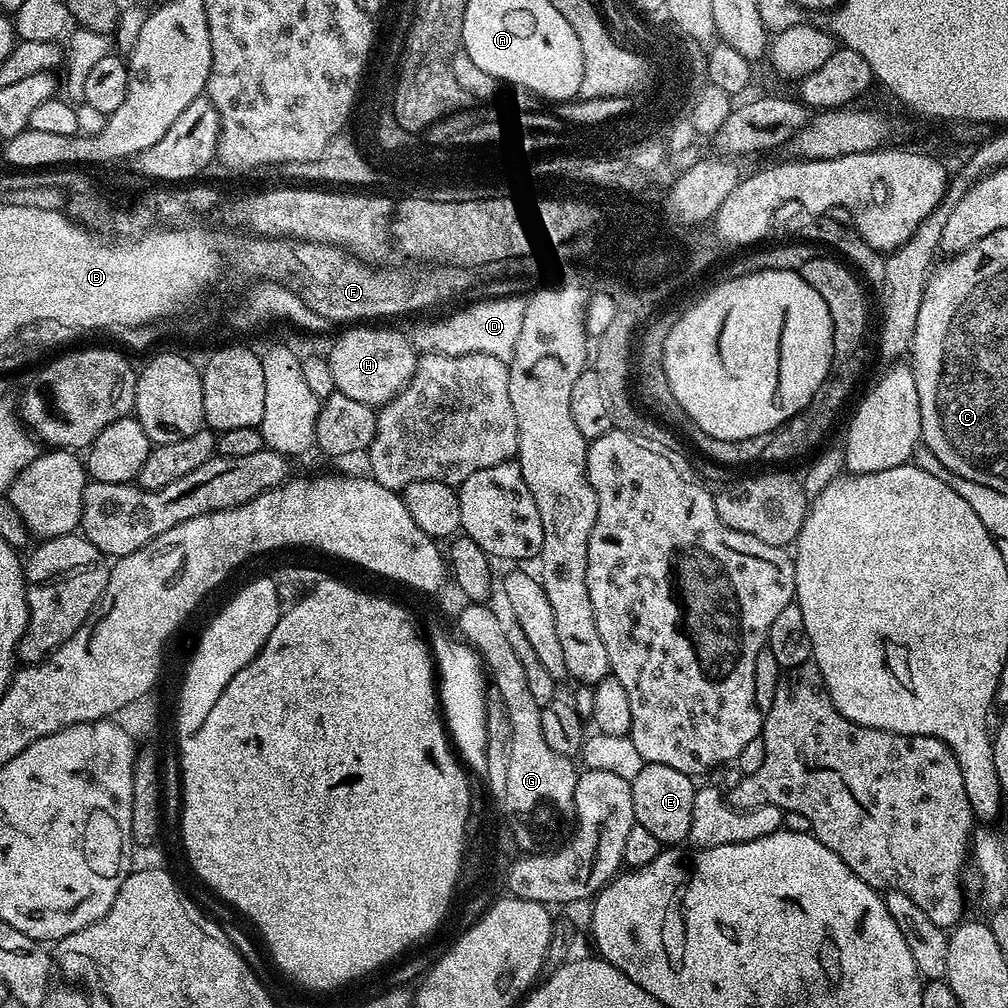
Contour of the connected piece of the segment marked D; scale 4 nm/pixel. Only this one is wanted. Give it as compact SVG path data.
M523 295L495 296L468 304L441 320L424 320L410 331L412 347L417 353L437 352L447 356L466 354L490 354L502 361L509 361L522 330L522 317L526 314L526 299Z

